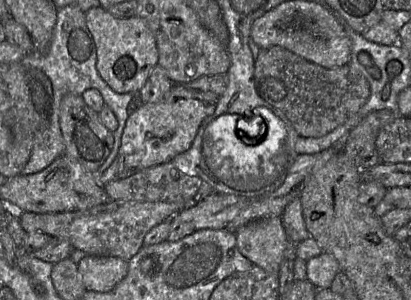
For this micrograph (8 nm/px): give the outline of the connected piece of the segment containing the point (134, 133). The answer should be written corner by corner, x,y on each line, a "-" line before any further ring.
174,83
160,101
139,102
127,119
118,156
104,173
97,174
99,183
105,186
110,181
130,177
143,169
172,161
175,156
187,151
202,122
214,113
219,97
210,91

